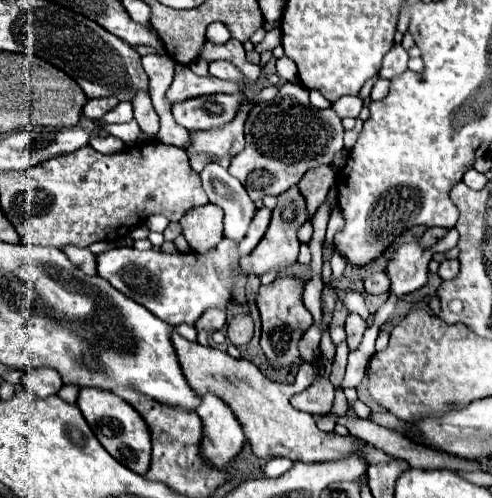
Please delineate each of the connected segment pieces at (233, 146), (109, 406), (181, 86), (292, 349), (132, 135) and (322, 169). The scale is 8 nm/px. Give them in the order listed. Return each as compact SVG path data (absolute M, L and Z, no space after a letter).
M238 114L230 126L222 130L208 130L208 132L192 132L192 146L186 150L188 154L194 152L208 152L220 160L222 156L236 156L244 148L244 118L246 114Z
M82 388L76 404L78 404L82 416L86 418L86 422L90 424L92 432L96 434L96 438L100 440L100 444L106 448L106 452L110 456L114 456L120 464L124 464L126 468L130 468L136 474L144 474L148 470L148 466L150 466L150 432L148 432L148 426L142 420L142 416L138 416L138 412L132 406L128 406L128 402L124 402L120 396L106 392L106 390Z
M178 66L174 74L174 82L166 92L166 100L170 104L184 102L190 98L198 98L202 94L234 94L238 92L238 86L234 82L222 82L216 78L206 78L206 80L194 80L194 74L190 74L188 66Z
M286 276L286 278L278 278L272 284L266 284L266 286L262 284L256 294L256 306L258 306L260 318L262 318L260 346L274 368L290 366L300 358L298 340L314 324L312 314L306 310L304 302L302 302L302 292L304 292L306 284L308 284L308 278L304 278L304 276Z
M130 120L126 124L102 124L102 128L106 134L120 138L124 144L134 144L142 136L142 130L136 120Z
M318 166L318 168L308 170L308 174L304 174L304 178L298 182L300 192L304 194L304 198L308 202L310 216L316 212L316 208L328 196L328 190L334 186L334 176L336 174L330 166Z

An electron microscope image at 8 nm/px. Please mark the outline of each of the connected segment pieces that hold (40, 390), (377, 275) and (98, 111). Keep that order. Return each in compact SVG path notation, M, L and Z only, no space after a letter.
M38 368L38 370L24 372L21 377L21 384L34 392L38 398L46 398L46 396L52 396L52 394L58 394L58 390L62 388L62 378L56 370Z
M373 272L364 278L364 288L368 294L384 294L390 288L390 278L384 272Z
M94 98L94 100L88 100L86 106L82 108L82 114L90 120L100 120L102 114L106 114L108 110L112 110L114 106L118 104L118 98Z

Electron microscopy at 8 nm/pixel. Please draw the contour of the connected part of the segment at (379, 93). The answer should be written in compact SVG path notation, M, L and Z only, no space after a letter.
M378 78L375 82L372 91L370 93L370 98L372 101L382 100L387 96L390 88L390 81Z

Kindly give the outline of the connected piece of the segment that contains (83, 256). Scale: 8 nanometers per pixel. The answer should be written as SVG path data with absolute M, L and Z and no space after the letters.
M66 246L62 250L70 258L70 262L74 262L74 266L78 266L84 274L88 274L88 276L94 276L96 274L96 256L90 252L90 248Z

